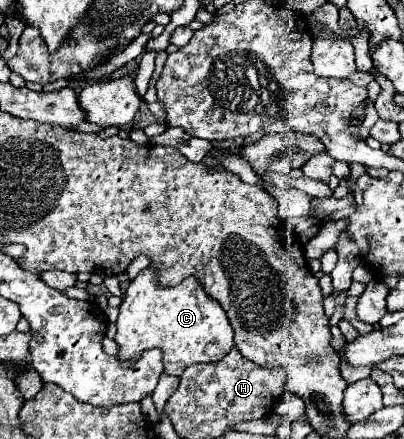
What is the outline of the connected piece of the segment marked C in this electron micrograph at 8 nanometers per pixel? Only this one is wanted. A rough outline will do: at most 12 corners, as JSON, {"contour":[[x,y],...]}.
{"contour":[[196,276],[128,284],[118,358],[162,348],[164,372],[224,358],[234,332]]}

